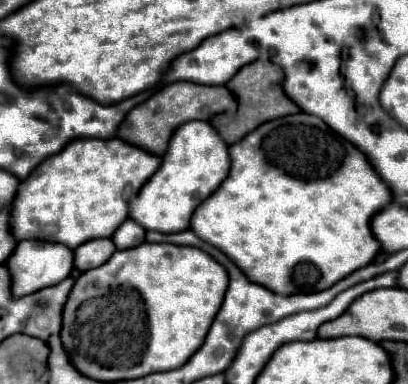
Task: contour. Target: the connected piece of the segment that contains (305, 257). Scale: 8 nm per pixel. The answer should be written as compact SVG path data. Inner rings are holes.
M299 112L299 114L291 114L291 116L283 116L277 120L269 120L265 124L261 124L259 128L255 128L253 132L249 132L245 138L241 138L239 142L229 146L229 158L231 158L231 168L229 168L229 176L221 182L221 186L201 204L197 206L197 210L191 216L191 230L207 244L219 248L225 256L231 258L231 262L255 284L265 286L267 290L271 290L273 294L303 294L303 292L321 292L329 286L333 286L335 282L339 282L341 278L349 276L351 272L367 266L373 256L379 252L379 242L373 238L371 228L369 228L369 220L375 212L379 212L381 208L385 208L391 202L391 192L385 186L385 182L375 174L375 170L371 168L371 164L367 162L367 158L353 148L353 144L349 144L347 140L343 140L339 134L335 134L321 118Z

